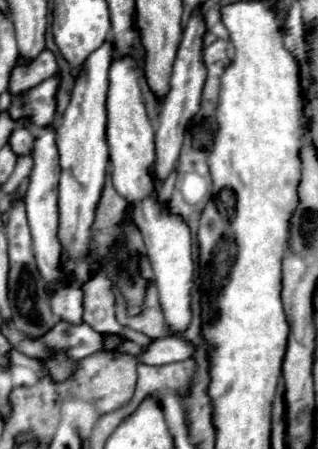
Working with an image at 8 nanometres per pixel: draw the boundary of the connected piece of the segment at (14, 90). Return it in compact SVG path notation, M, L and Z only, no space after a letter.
M41 51L35 59L27 61L25 57L17 57L17 63L11 69L9 75L9 87L7 91L11 95L19 95L41 81L53 77L57 71L57 61L51 51Z

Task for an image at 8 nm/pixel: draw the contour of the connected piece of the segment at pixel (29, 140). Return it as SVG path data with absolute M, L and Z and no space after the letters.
M15 127L9 135L9 147L17 155L25 155L33 149L33 131L27 127Z

